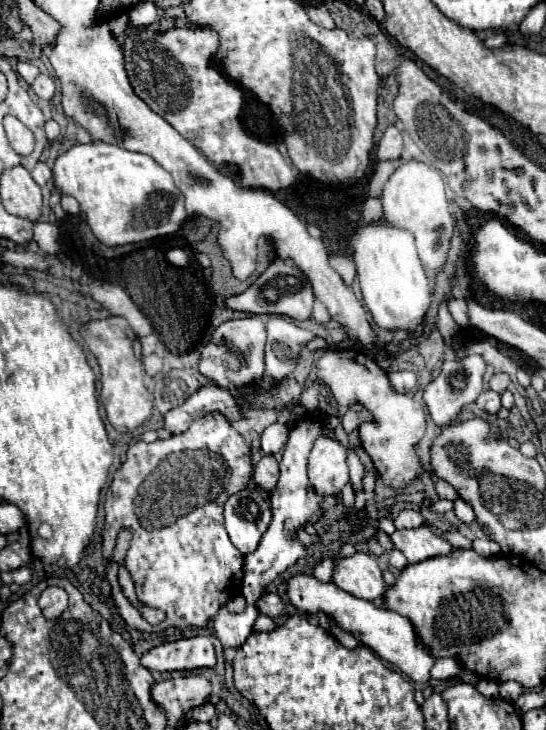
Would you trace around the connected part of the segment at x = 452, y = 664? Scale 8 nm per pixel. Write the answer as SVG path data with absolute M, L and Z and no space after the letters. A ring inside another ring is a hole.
M442 658L432 666L432 678L434 680L448 680L456 678L460 674L460 664L456 658Z

